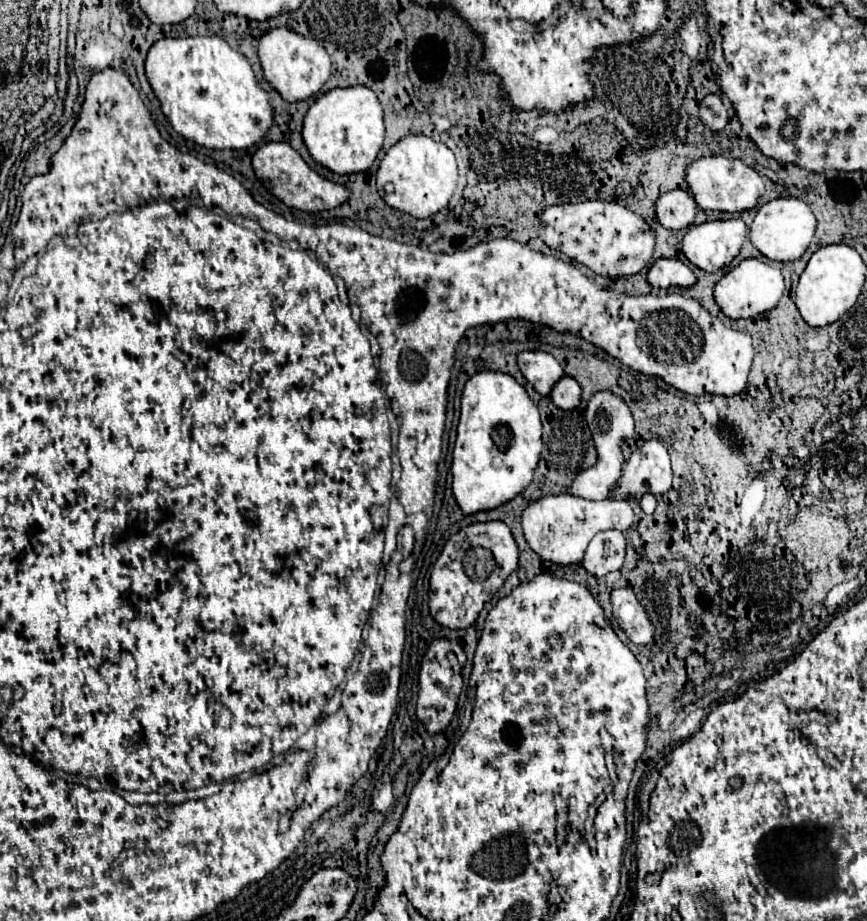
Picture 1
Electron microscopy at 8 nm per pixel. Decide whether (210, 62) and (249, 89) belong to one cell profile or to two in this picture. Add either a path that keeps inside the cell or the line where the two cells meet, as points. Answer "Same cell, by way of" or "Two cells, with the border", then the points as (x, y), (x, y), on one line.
Same cell, by way of (235, 72)

